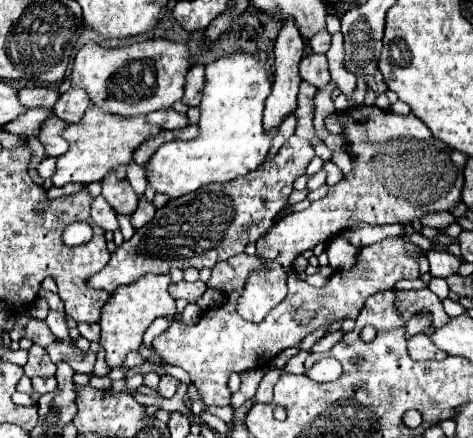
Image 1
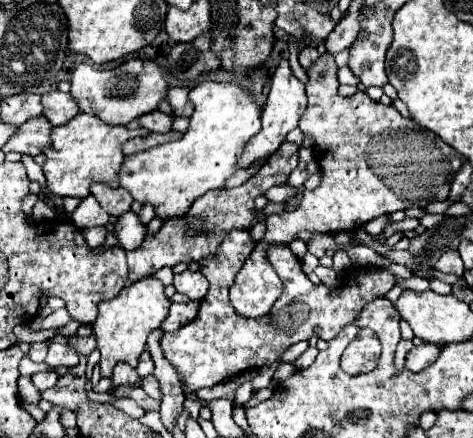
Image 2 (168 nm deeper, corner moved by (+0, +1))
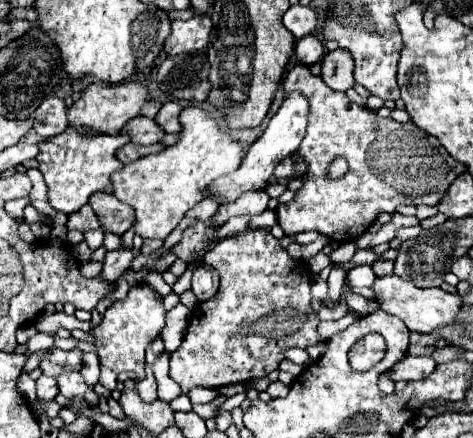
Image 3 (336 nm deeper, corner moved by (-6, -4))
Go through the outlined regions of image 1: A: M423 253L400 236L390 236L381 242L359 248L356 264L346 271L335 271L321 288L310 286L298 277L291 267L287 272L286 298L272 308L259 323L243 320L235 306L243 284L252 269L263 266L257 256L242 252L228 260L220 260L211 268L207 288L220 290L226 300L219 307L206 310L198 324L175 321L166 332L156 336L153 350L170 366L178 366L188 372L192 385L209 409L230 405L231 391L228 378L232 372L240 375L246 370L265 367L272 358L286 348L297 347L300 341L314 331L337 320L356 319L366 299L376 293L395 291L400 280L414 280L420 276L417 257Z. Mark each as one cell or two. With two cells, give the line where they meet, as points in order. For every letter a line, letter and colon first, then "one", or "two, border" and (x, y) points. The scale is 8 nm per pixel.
A: one

